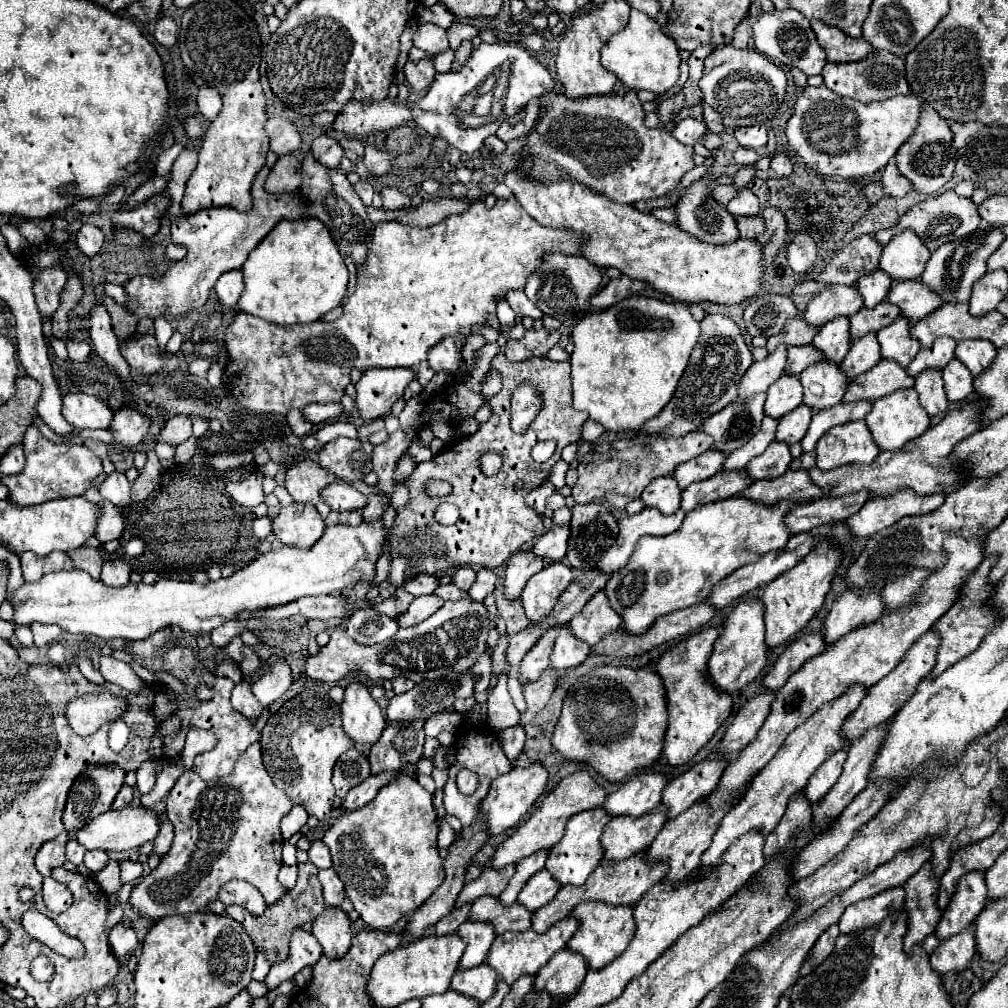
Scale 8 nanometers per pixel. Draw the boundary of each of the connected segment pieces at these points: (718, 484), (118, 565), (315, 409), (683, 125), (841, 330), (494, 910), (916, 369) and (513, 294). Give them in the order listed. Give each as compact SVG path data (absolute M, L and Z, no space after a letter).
M721 470L715 476L703 480L703 482L695 482L691 486L687 486L683 490L683 502L681 508L685 512L691 512L695 506L699 504L707 504L707 502L715 502L715 500L723 500L723 498L731 498L735 494L741 494L747 486L751 486L751 476L747 474L747 470Z
M123 560L107 562L101 572L101 582L107 586L115 586L115 588L125 586L129 584L129 574L131 574L131 568Z
M331 402L331 404L315 404L315 406L307 406L307 410L303 410L305 418L311 420L313 424L323 424L327 420L339 418L343 414L343 406L341 402Z
M683 118L681 122L677 122L677 126L673 128L673 138L677 138L679 142L693 146L695 142L699 142L699 138L707 132L707 124L705 120L697 120L697 118Z
M839 316L827 324L821 326L819 334L813 338L813 346L819 346L823 350L825 358L831 358L833 362L841 364L841 360L847 356L851 348L851 334L849 334L849 318Z
M485 896L475 900L471 908L469 920L479 922L491 922L495 926L495 932L507 932L507 930L529 930L531 928L531 912L523 908L523 904L515 902L511 906L503 906L499 898Z
M937 338L931 348L921 348L921 352L913 358L913 362L907 366L907 372L911 376L917 376L925 368L945 368L947 362L953 358L957 342L953 338Z
M509 290L507 294L505 294L505 298L507 298L507 302L511 304L511 308L517 312L517 314L523 314L523 316L531 316L531 318L543 318L543 312L535 306L535 304L531 304L531 300L525 296L525 292L523 290Z

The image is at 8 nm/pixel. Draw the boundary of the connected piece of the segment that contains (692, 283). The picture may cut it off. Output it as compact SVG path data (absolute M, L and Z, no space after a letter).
M521 168L505 174L505 184L513 190L517 202L543 226L579 232L583 238L581 256L601 268L617 268L625 276L643 280L655 290L673 296L679 302L715 302L737 304L759 296L763 280L763 248L755 240L735 240L727 246L713 246L691 238L675 224L643 214L633 206L615 204L599 192L569 180L539 184L523 176Z

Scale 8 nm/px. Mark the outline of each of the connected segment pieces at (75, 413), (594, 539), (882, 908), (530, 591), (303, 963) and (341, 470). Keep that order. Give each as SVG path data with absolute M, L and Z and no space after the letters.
M71 392L63 398L63 416L75 428L107 428L111 424L113 412L99 402L99 398L91 398L89 394Z
M575 504L571 512L567 560L575 570L593 570L617 540L617 518L603 504Z
M889 888L887 892L881 892L877 896L865 898L861 902L855 902L847 906L839 920L839 930L841 932L851 932L863 926L877 926L885 916L889 916L893 910L901 910L905 900L905 890L899 888Z
M563 562L547 564L541 572L537 572L525 586L521 600L525 614L531 622L539 622L547 612L553 610L555 602L563 594L563 590L571 584L573 570Z
M295 930L293 938L291 938L289 958L271 968L271 972L265 980L267 988L275 988L279 982L293 978L303 968L313 968L319 962L321 954L323 954L323 950L321 950L319 942L315 940L315 936L307 934L305 930Z
M337 438L319 450L319 466L345 482L357 482L373 468L371 452L371 442Z

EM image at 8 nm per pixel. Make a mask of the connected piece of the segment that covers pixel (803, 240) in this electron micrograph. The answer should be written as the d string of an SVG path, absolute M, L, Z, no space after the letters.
M797 232L787 244L786 253L789 266L793 271L801 273L811 269L815 263L817 246L809 234Z

